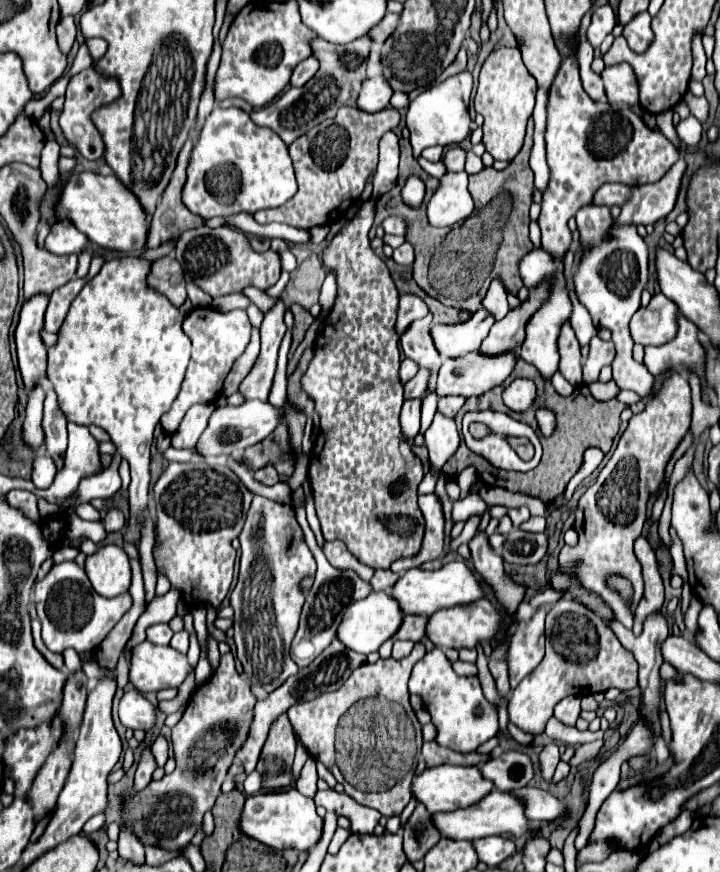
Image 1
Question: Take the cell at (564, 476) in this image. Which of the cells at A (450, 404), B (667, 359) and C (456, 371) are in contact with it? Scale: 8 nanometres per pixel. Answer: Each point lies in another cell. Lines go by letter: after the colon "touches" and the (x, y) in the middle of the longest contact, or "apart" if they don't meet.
A: touches (461, 407)
B: apart
C: touches (498, 384)

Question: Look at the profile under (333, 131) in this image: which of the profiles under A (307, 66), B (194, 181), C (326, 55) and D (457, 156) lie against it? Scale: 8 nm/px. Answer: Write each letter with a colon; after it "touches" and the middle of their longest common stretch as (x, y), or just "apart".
A: apart
B: touches (296, 185)
C: touches (317, 125)
D: apart

